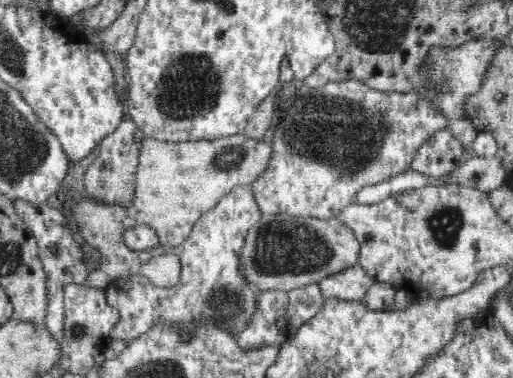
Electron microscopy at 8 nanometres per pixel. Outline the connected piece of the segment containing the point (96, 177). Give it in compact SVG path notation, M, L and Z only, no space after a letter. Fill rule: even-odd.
M124 119L117 123L112 133L100 142L99 156L90 163L83 179L83 187L90 196L102 198L104 202L127 204L133 190L133 171L137 164L137 155L145 133L132 120Z

